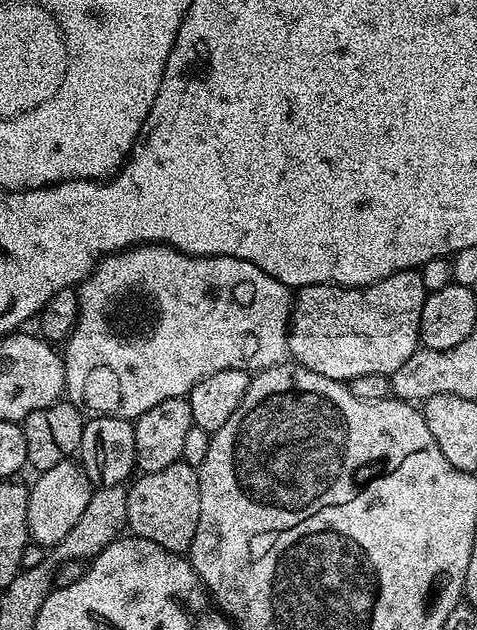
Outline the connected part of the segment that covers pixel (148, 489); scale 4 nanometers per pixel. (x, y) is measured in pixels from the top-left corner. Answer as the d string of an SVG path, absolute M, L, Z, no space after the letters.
M177 461L148 474L129 486L127 528L135 537L160 545L174 554L185 554L195 539L199 524L199 477L197 468Z

